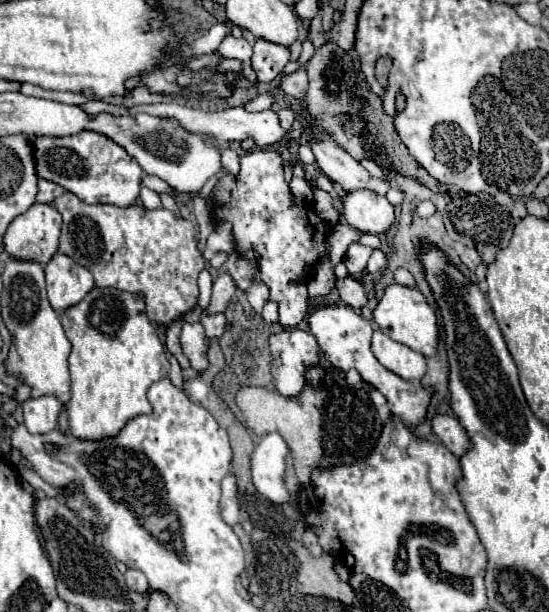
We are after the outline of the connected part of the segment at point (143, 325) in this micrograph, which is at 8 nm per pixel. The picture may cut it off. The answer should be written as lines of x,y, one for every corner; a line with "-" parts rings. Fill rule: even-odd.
91,289
81,303
65,309
61,313
61,325
73,349
69,355
71,371
71,399
67,403
69,429
81,439
103,439
103,435
117,435
119,429
135,415
151,413
151,403
145,393
151,383
167,377
169,361
165,347
159,341
151,321
145,315
145,297
123,297
115,295
113,289

